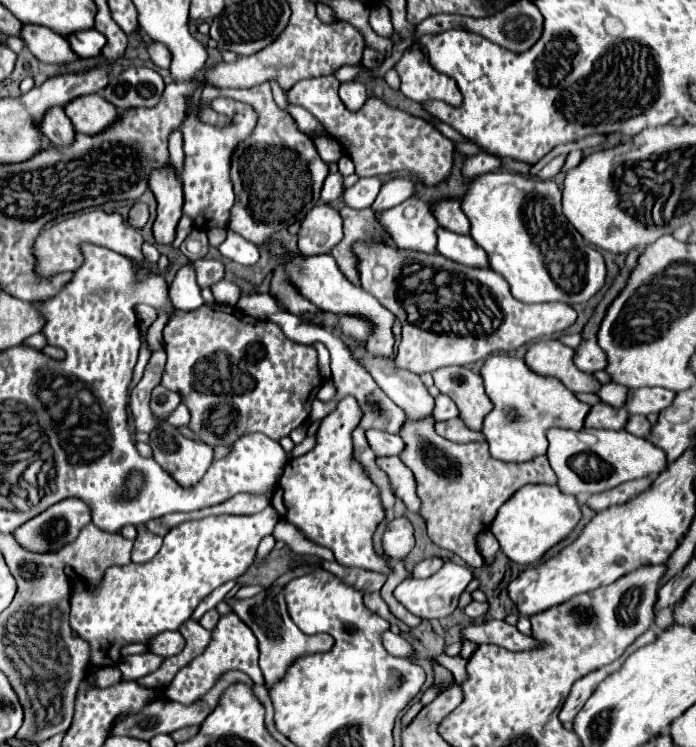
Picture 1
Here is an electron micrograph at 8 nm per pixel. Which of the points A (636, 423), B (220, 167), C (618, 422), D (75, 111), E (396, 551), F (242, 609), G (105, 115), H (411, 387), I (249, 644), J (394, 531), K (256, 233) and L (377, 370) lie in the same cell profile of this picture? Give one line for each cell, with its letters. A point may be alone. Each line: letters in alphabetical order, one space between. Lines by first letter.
A
B
C
D G
E J
F
H L
I
K

